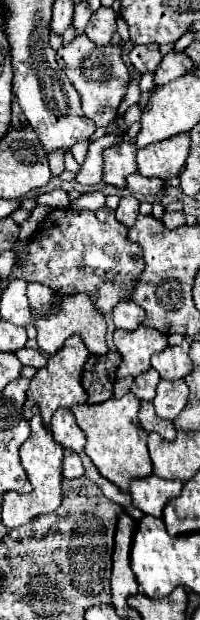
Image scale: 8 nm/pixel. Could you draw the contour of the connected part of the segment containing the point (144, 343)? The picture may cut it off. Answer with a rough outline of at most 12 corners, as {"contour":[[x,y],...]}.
{"contour":[[154,328],[114,330],[122,364],[116,376],[136,376],[162,352],[166,336]]}

